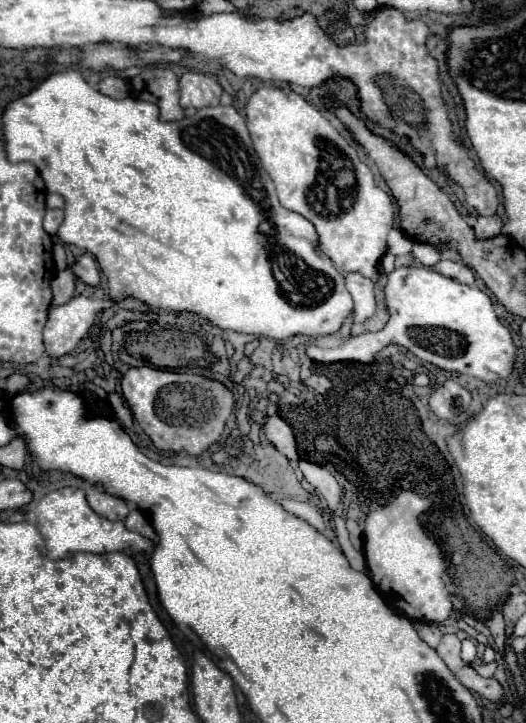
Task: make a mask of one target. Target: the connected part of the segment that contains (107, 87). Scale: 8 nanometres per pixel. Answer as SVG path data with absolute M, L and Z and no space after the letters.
M106 75L106 77L100 81L98 89L100 89L102 93L106 93L108 97L114 97L114 99L124 99L124 97L130 95L130 85L128 85L128 81L126 81L126 79L120 79L120 77L116 77L116 75Z

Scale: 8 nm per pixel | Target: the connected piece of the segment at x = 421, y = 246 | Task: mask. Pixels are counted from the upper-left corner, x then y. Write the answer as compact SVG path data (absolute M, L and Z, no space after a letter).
M414 243L414 249L412 249L412 255L424 265L424 267L432 267L436 261L432 259L432 255L430 255L430 251L432 251L432 247L428 245L428 243Z

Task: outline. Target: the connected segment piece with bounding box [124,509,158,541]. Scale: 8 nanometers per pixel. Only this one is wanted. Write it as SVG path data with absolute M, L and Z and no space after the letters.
M132 509L124 523L126 523L126 527L128 527L130 531L136 531L136 533L140 533L140 535L144 535L144 537L148 537L148 539L152 539L152 541L158 541L158 535L156 535L154 527L150 525L148 517L146 517L140 509Z

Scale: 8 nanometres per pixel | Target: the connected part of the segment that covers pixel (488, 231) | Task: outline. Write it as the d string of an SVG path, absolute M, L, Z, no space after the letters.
M492 215L492 217L476 217L472 223L472 229L476 233L476 239L492 239L500 235L502 229L502 219Z

